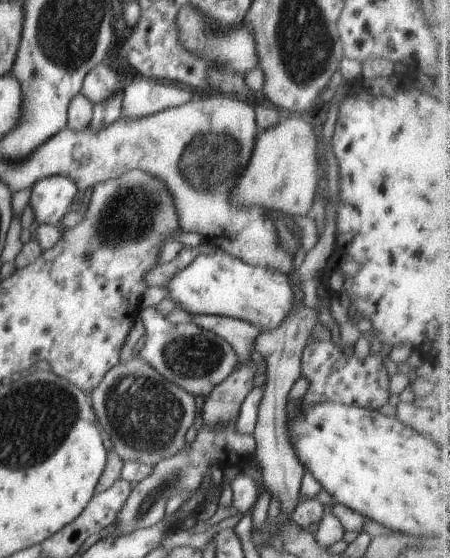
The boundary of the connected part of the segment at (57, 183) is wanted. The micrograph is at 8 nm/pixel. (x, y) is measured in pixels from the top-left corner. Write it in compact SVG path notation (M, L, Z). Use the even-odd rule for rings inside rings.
M64 175L41 179L32 185L28 206L34 215L32 229L40 225L58 225L76 201L78 185Z

